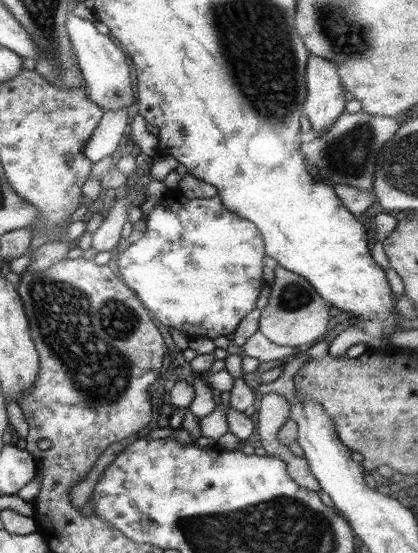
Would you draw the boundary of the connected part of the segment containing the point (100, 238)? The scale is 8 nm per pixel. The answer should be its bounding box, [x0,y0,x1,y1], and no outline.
[92,194,135,252]

